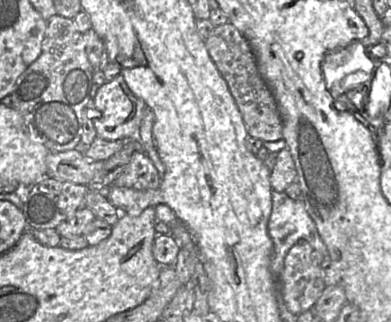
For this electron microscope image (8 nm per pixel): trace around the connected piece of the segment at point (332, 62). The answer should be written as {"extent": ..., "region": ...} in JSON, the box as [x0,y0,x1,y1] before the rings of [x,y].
{"extent":[321,42,373,92],"region":[[[353,42],[343,49],[328,53],[321,68],[327,89],[331,92],[336,84],[355,72],[370,74],[373,62],[366,55],[364,46],[360,42]]]}

